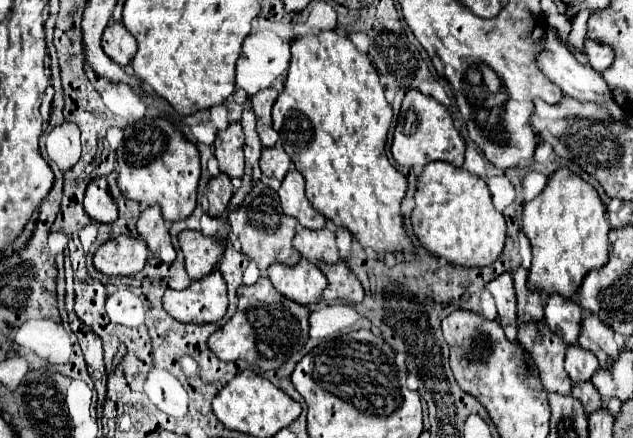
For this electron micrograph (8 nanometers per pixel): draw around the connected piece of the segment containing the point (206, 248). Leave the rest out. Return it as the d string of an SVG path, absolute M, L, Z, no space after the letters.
M182 230L178 234L178 242L186 258L186 272L190 280L204 278L216 270L226 250L226 242L222 238L206 236L200 230Z

